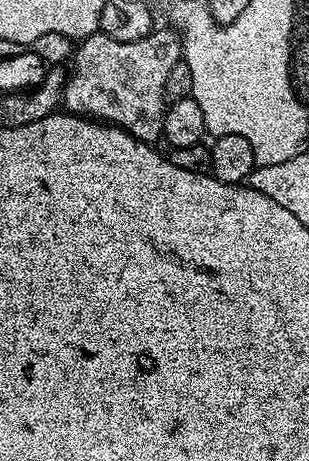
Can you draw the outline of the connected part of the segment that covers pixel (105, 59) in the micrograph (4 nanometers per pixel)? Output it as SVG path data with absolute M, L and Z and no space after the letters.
M171 28L170 30L159 29L147 33L142 39L134 39L130 43L114 41L99 31L83 38L75 46L74 56L70 61L72 73L70 69L64 83L63 108L69 113L87 115L105 123L118 125L121 129L127 129L139 141L156 143L157 140L159 142L164 132L166 79L170 76L170 70L182 60L182 38L179 32Z

